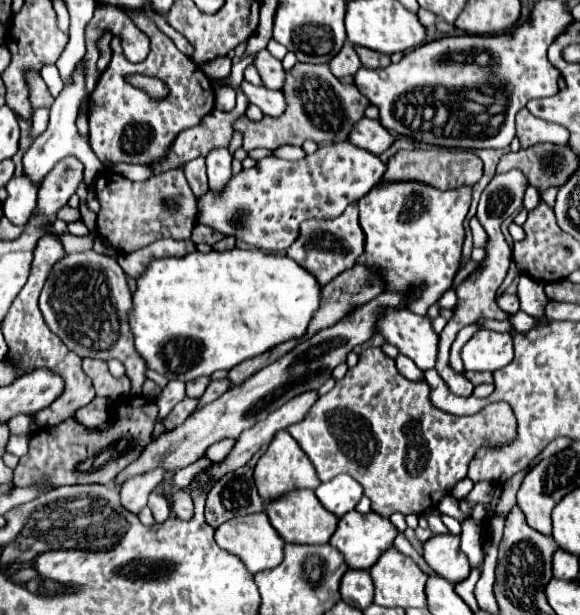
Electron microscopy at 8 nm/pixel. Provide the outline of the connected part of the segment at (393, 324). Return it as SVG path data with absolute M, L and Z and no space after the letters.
M401 308L401 310L383 310L381 312L381 322L377 322L377 332L389 344L393 344L401 354L409 356L421 370L427 370L427 368L435 366L439 336L433 332L431 320L427 316L417 316L417 314L409 312L407 308Z

